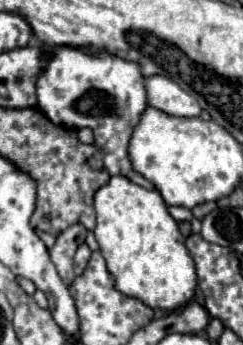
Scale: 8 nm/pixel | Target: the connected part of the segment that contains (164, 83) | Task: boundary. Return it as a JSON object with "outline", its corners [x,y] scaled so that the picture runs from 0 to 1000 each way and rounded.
{"outline":[[[634,214],[601,226],[609,301],[700,336],[823,336],[831,313],[716,232]]]}

